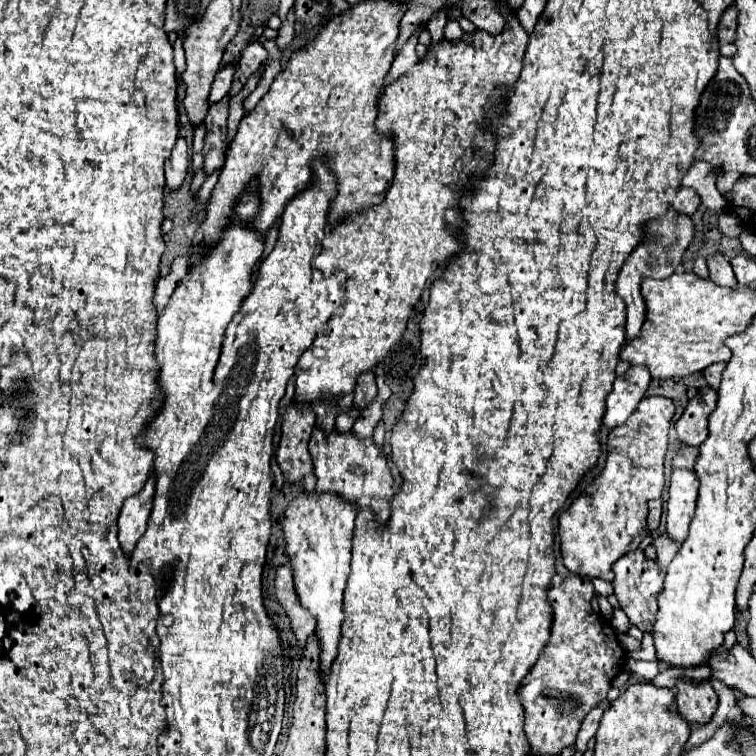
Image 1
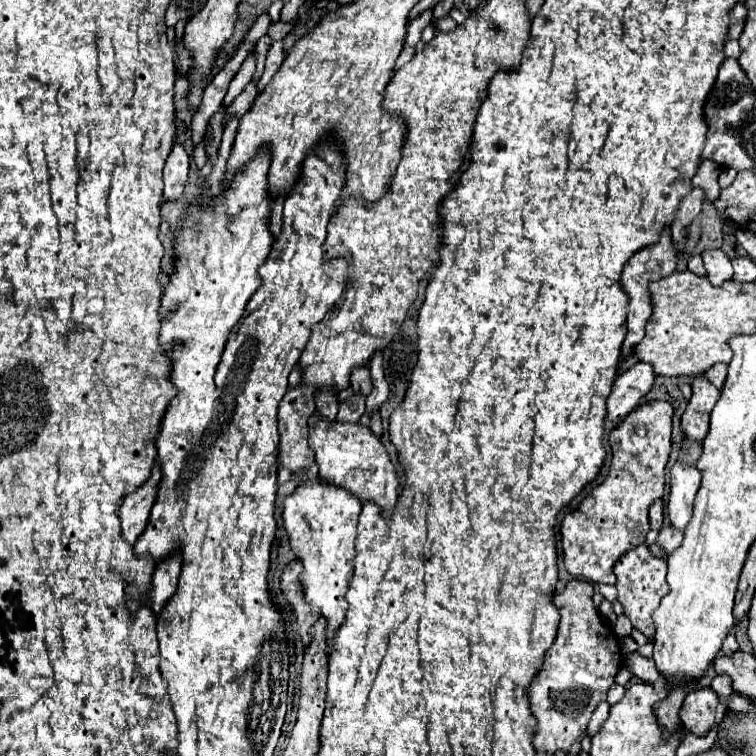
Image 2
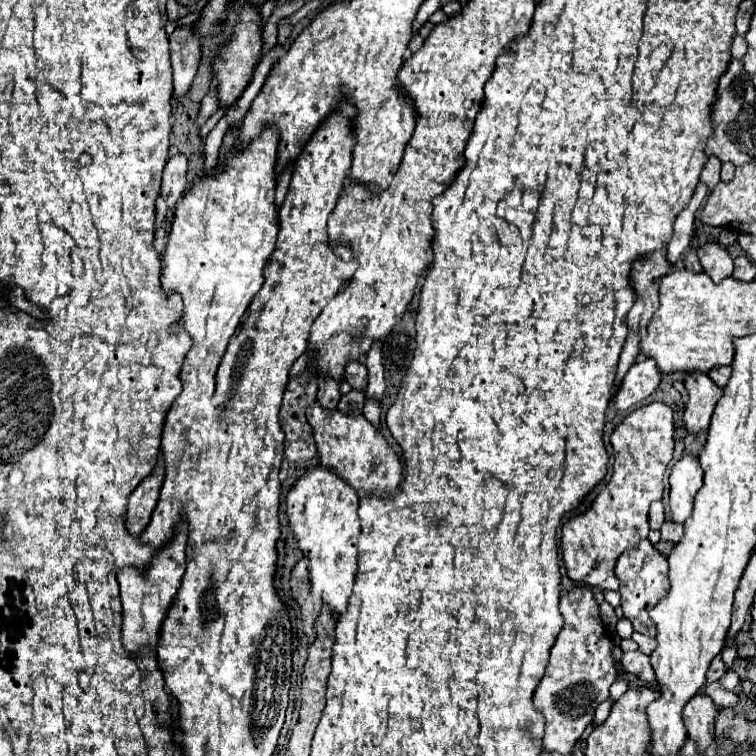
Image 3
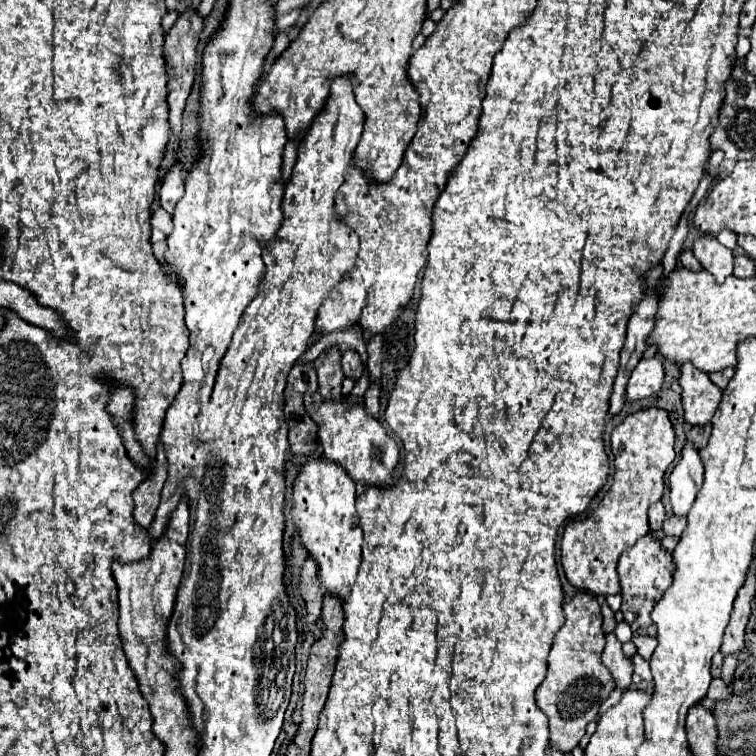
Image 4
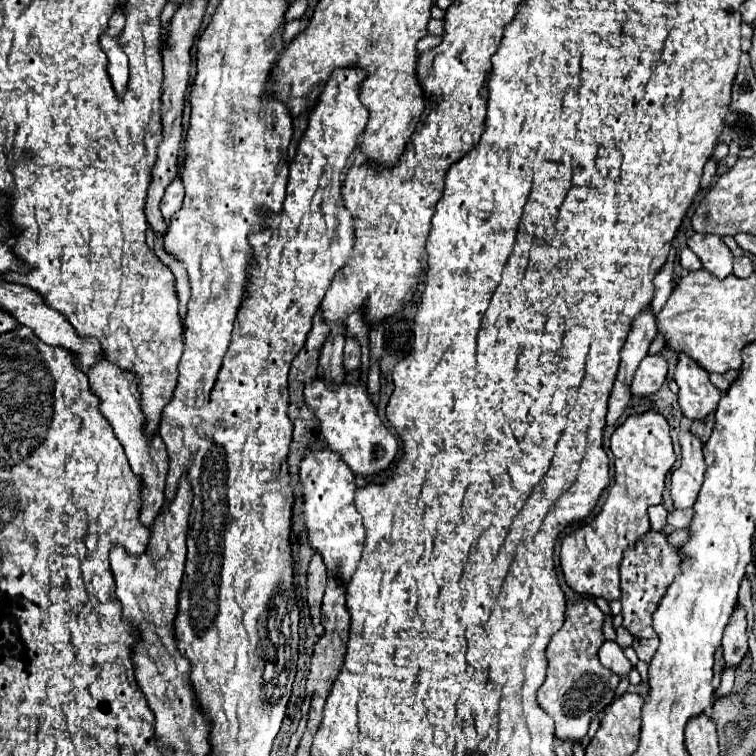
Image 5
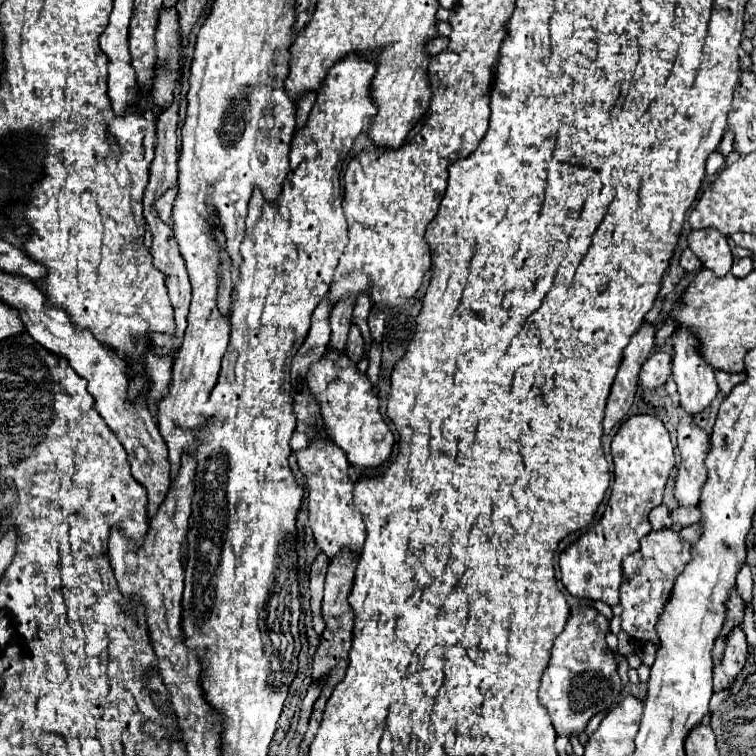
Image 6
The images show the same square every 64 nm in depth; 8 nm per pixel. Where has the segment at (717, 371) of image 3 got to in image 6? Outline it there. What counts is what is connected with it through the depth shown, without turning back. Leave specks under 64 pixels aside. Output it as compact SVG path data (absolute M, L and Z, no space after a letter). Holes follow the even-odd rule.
M716 372L716 382L718 382L718 386L720 386L720 390L724 392L724 394L730 394L730 390L738 384L738 382L742 382L746 376L742 376L742 372L740 374L726 374L726 372Z

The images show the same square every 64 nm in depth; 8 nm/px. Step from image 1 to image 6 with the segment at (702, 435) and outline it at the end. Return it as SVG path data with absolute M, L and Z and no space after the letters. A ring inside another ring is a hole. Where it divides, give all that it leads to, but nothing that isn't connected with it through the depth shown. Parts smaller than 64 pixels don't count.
M682 326L674 332L672 338L672 376L678 384L680 406L690 416L694 416L712 404L712 400L718 394L718 384L714 380L714 370L702 360L702 356L698 356L696 338Z

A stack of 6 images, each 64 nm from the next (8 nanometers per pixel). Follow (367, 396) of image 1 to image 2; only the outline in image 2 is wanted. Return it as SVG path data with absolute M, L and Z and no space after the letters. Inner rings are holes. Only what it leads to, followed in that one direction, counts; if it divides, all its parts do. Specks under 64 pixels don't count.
M366 366L356 368L356 372L352 372L352 390L358 396L368 396L372 392L372 380L370 380L370 370Z

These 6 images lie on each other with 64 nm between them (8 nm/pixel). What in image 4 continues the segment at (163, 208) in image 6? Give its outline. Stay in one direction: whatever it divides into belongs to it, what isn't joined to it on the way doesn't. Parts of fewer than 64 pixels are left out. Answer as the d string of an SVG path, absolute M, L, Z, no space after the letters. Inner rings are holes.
M176 160L174 166L166 172L166 176L162 180L160 206L172 214L176 202L182 198L182 192L184 192L184 170L182 170L180 160Z

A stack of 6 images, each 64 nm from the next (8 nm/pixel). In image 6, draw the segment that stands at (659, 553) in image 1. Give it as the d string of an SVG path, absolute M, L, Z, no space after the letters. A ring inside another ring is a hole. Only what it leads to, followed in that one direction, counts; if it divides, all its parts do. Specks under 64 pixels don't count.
M694 506L694 508L676 508L676 510L672 510L670 512L670 516L672 516L672 520L676 522L676 524L680 524L680 526L690 526L690 524L696 524L698 520L700 520L700 512L698 512L698 508Z

